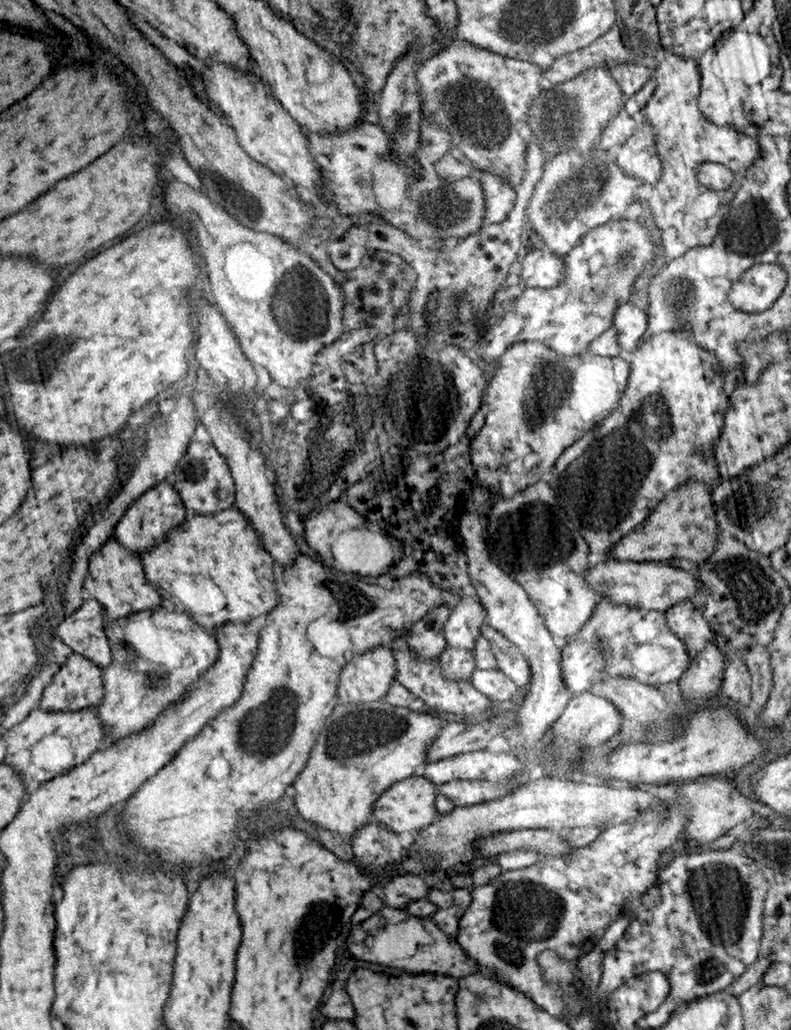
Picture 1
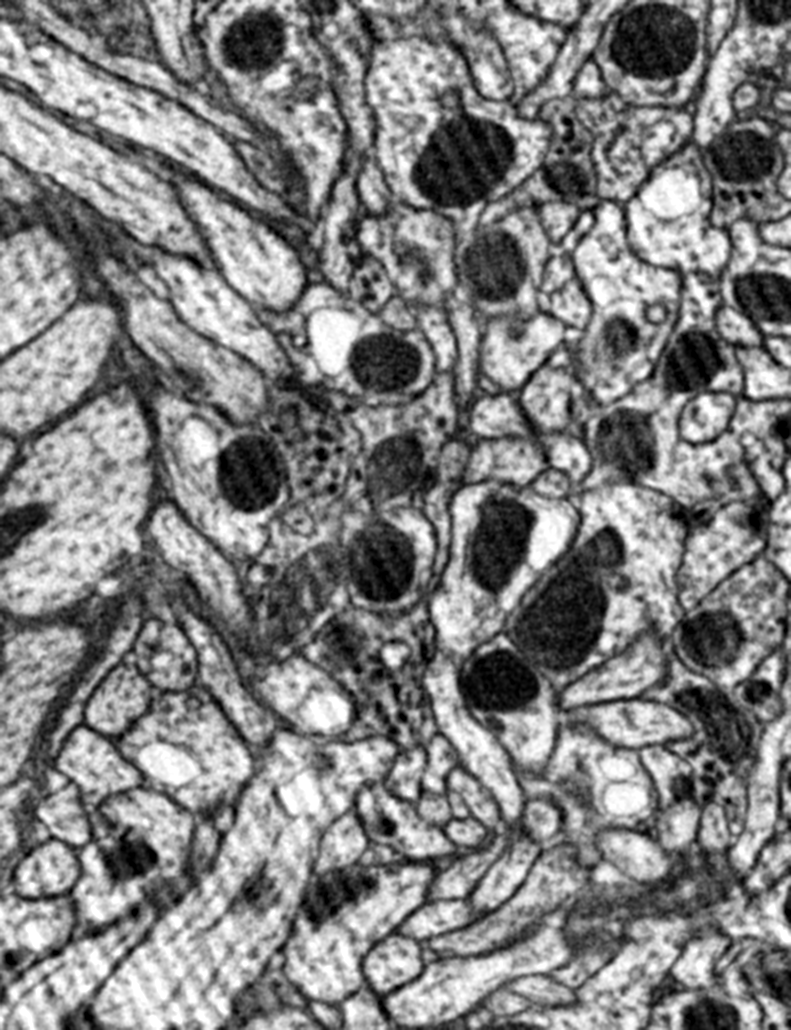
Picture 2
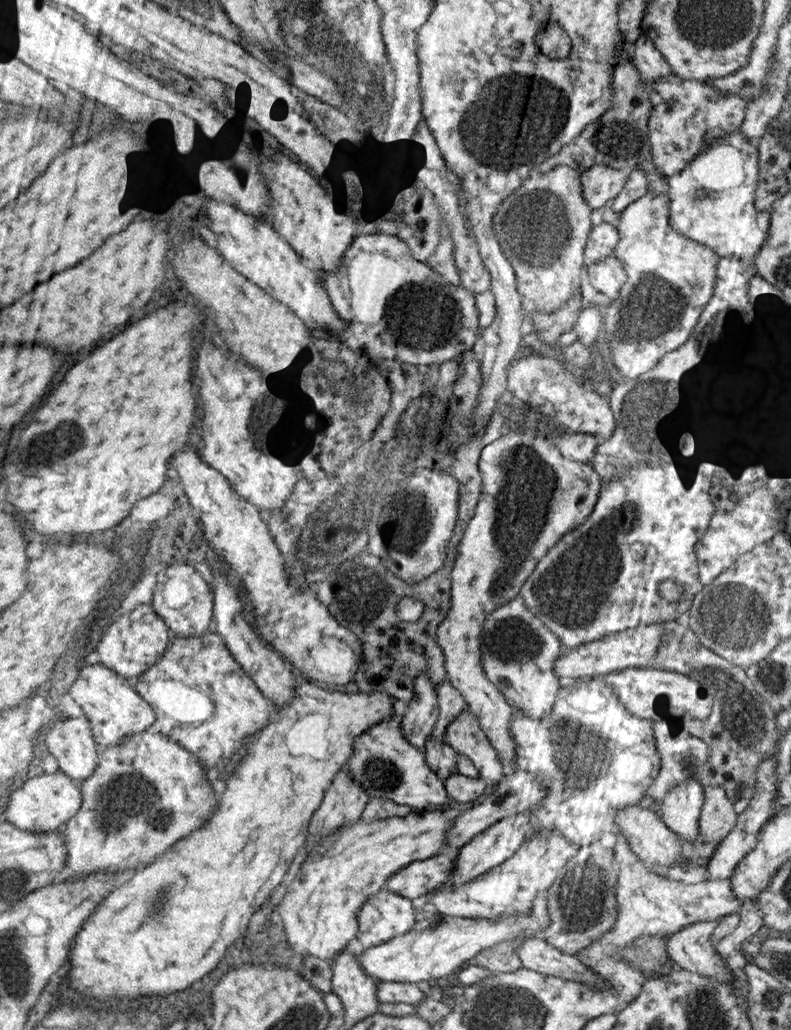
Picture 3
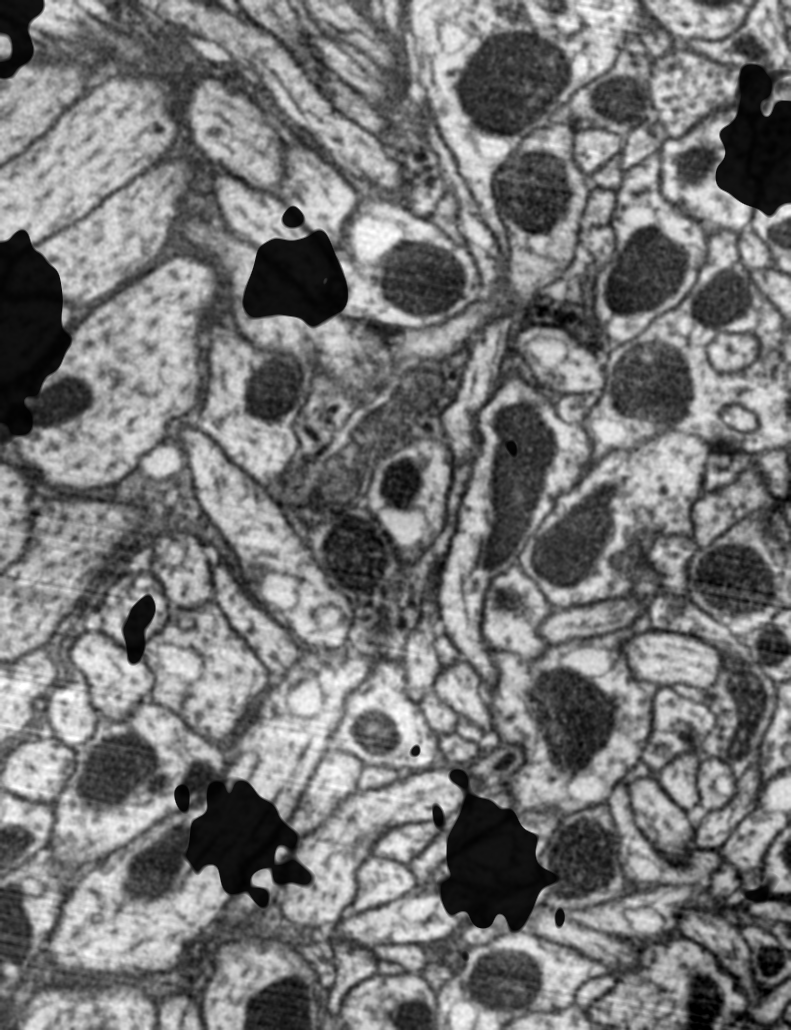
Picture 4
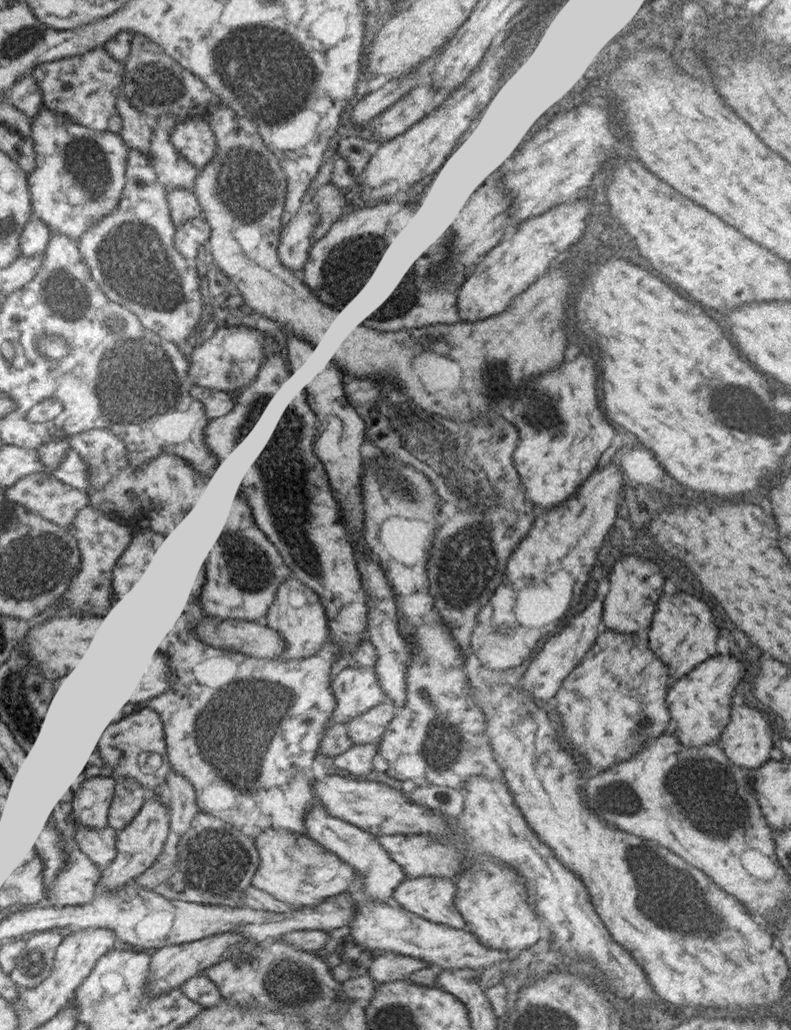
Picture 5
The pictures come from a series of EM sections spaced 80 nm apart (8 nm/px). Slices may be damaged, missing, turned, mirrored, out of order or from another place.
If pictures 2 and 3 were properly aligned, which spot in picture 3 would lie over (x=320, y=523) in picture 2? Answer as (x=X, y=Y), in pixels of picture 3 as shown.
(x=349, y=471)

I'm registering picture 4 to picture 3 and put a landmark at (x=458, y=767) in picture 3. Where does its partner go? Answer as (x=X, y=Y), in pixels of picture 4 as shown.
(x=458, y=729)

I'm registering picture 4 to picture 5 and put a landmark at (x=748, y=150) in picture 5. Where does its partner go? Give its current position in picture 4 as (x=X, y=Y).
(x=70, y=131)

